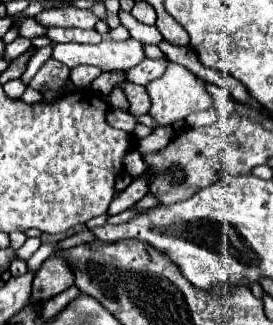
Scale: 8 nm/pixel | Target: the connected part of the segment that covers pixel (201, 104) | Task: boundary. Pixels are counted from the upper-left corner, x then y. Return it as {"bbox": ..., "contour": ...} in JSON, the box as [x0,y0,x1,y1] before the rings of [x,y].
{"bbox":[146,64,214,126],"contour":[[[174,64],[168,66],[164,76],[150,82],[146,86],[146,90],[148,90],[150,100],[152,100],[150,114],[158,120],[160,126],[172,126],[176,120],[184,120],[192,112],[214,108],[214,96],[206,90],[206,82],[184,66],[174,66]]]}

